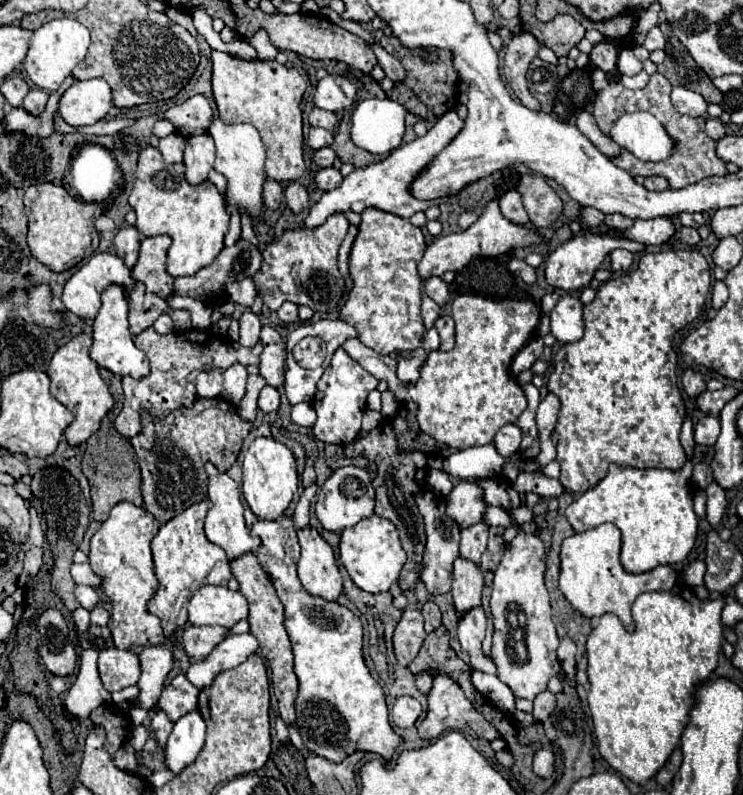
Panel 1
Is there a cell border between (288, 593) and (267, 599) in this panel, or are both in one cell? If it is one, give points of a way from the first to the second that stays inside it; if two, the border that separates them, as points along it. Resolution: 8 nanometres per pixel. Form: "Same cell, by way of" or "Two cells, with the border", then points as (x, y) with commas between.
Two cells, with the border (255, 553), (261, 568), (271, 577), (271, 582), (275, 586), (279, 600), (283, 603), (285, 626), (291, 639), (294, 654), (294, 671), (296, 674)

